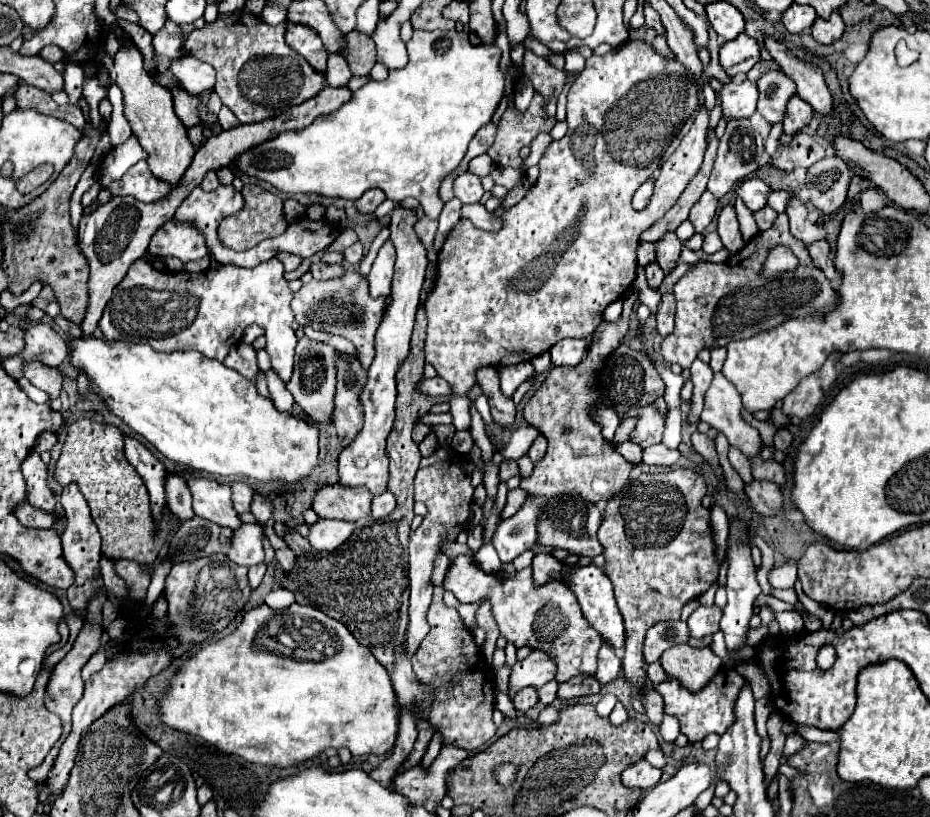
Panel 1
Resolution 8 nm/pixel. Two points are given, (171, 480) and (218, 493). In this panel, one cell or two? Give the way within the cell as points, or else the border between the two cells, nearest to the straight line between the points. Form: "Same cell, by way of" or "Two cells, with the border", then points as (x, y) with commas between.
Two cells, with the border (186, 481), (186, 485), (189, 485), (189, 490), (192, 494), (192, 509), (194, 515)

